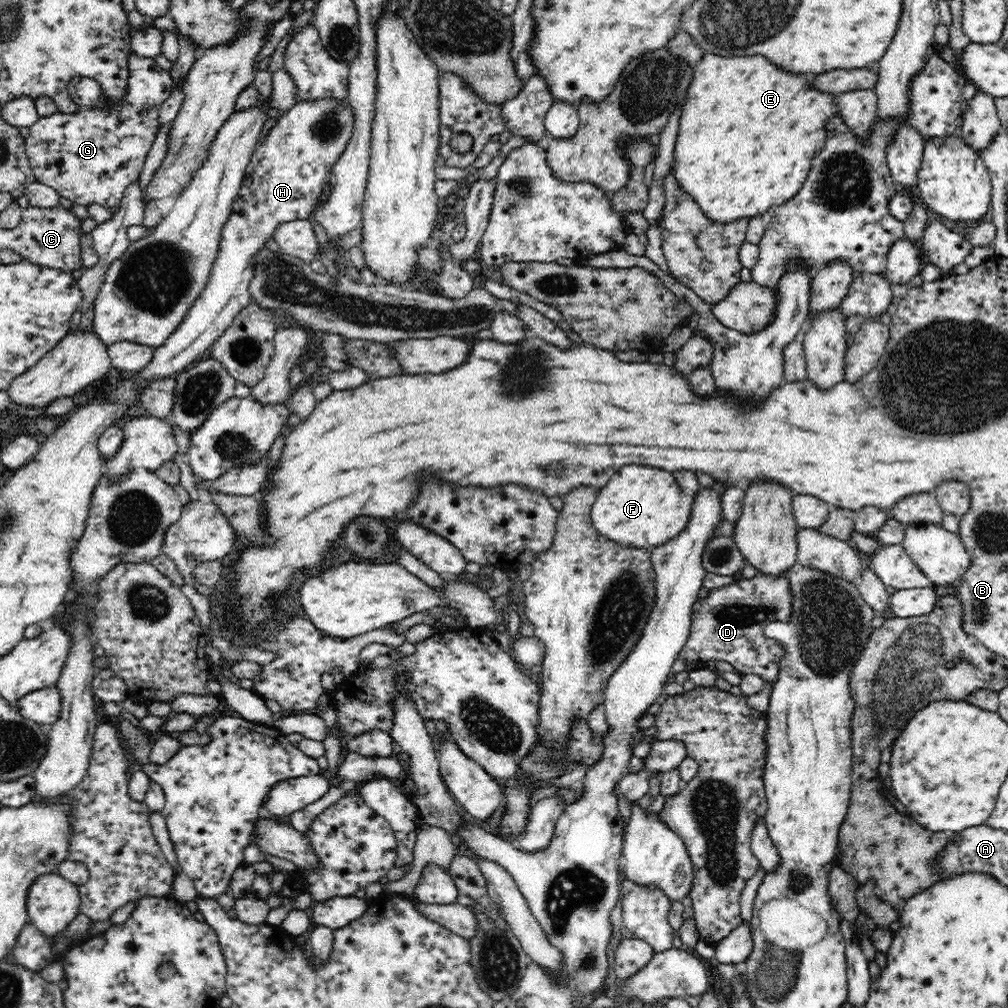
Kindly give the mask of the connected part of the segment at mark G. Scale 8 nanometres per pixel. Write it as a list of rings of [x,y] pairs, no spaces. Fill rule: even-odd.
[[[132,52],[128,55],[128,70],[127,88],[118,97],[108,95],[94,78],[73,78],[70,94],[78,110],[39,117],[29,127],[29,134],[25,138],[25,151],[33,168],[35,181],[52,187],[60,197],[67,198],[74,205],[87,208],[91,204],[100,204],[102,208],[118,206],[128,185],[138,182],[144,170],[144,161],[156,140],[161,126],[160,108],[171,95],[173,78],[169,71],[159,67],[153,58],[140,58]]]

